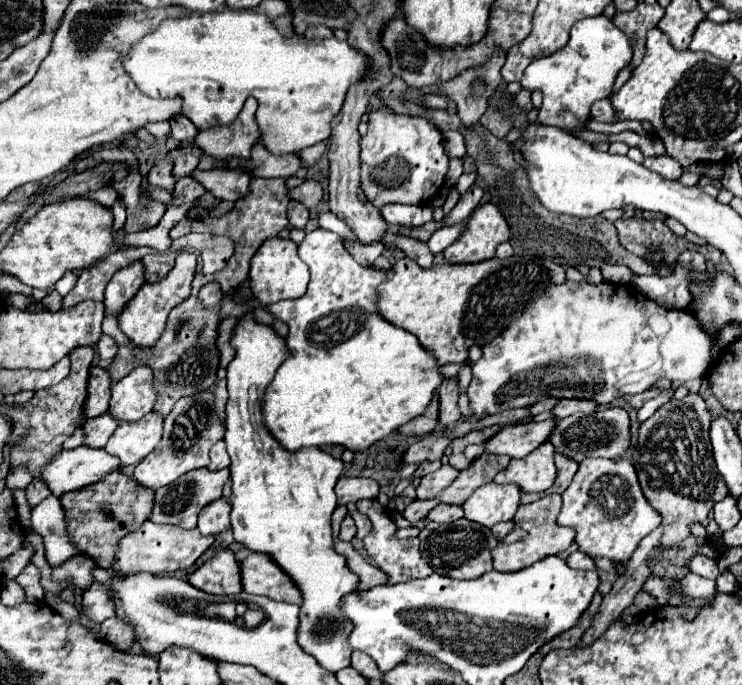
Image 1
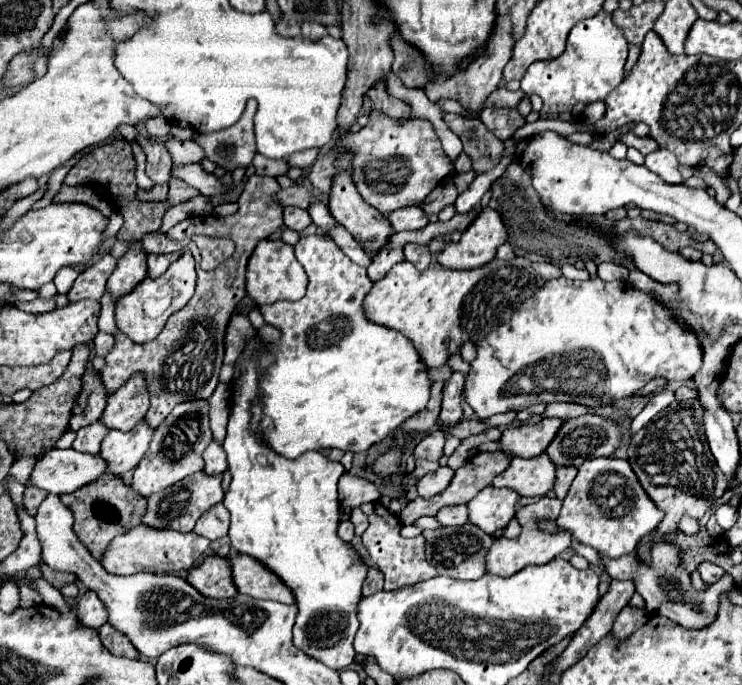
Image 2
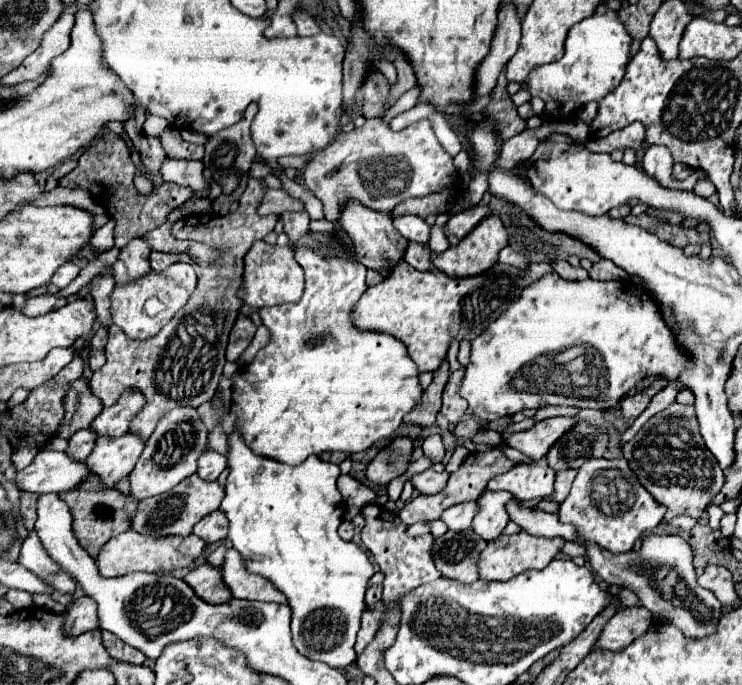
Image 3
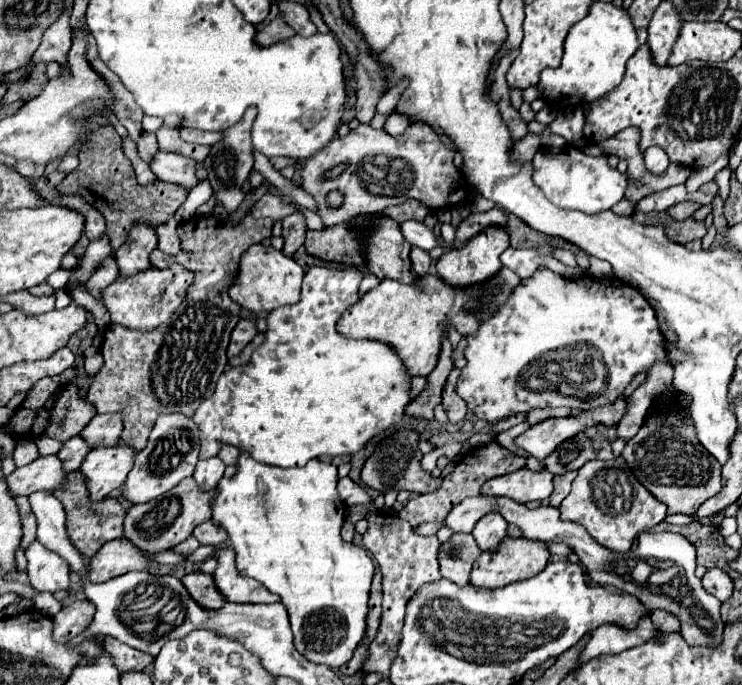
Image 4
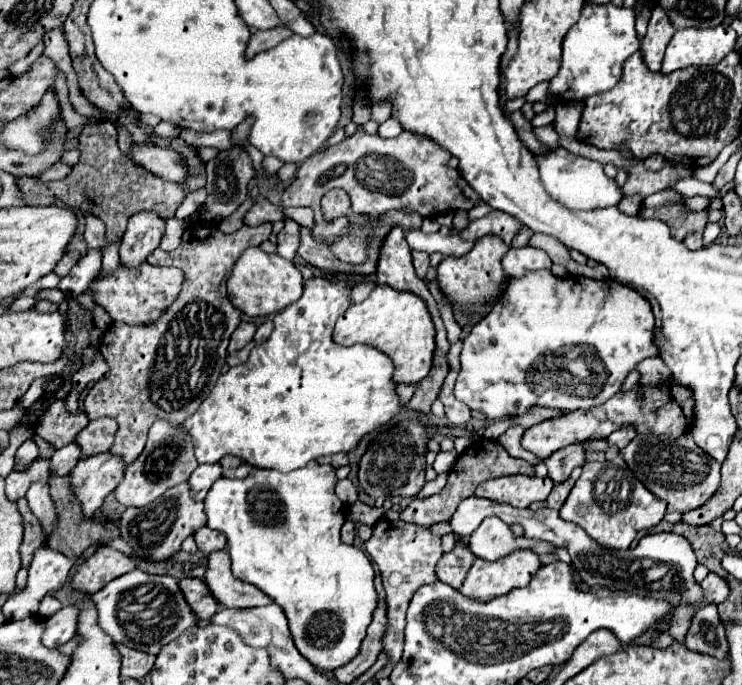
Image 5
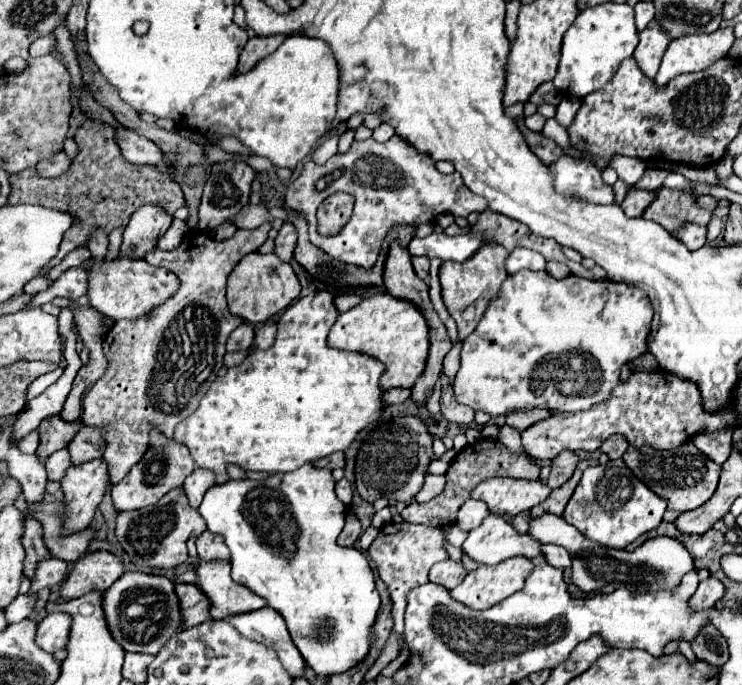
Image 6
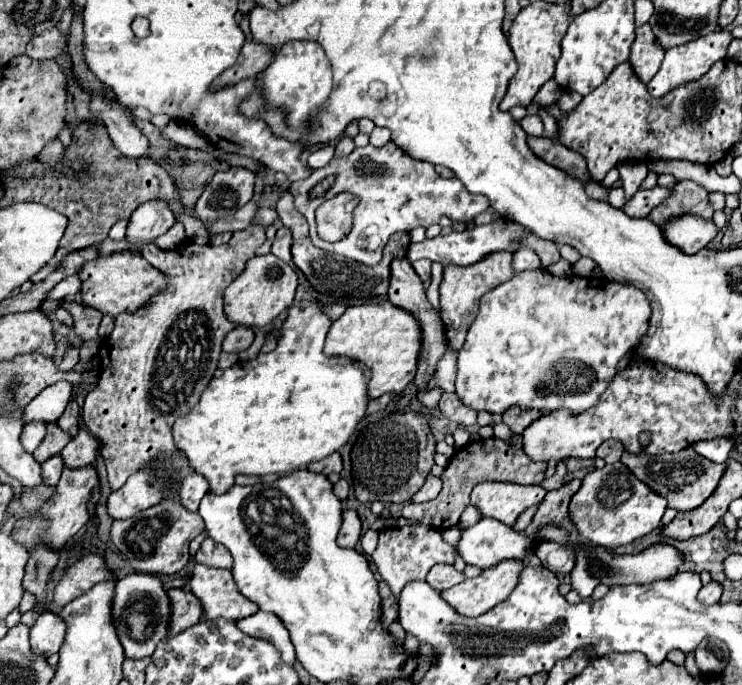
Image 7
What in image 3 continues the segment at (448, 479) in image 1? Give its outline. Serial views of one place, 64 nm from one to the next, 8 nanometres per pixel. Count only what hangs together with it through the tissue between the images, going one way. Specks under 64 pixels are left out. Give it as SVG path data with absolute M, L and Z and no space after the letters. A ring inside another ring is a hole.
M426 470L422 474L416 474L412 478L414 482L414 488L420 492L420 494L436 494L444 488L444 484L448 482L448 472L432 472L432 470Z

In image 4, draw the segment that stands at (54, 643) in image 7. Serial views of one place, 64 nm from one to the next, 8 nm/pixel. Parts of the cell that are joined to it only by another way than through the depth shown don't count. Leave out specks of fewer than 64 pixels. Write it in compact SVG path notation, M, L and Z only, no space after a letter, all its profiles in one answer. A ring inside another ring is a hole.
M76 600L64 606L54 616L54 640L56 642L70 642L78 634L82 634L94 616L94 604L90 600Z

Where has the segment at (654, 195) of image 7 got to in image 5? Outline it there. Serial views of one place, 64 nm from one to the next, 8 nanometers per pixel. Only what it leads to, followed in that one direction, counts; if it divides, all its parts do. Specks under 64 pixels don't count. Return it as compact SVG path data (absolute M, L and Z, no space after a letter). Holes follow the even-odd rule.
M624 196L618 204L618 210L628 214L628 216L636 216L638 210L640 210L640 204L642 204L642 198L640 196Z

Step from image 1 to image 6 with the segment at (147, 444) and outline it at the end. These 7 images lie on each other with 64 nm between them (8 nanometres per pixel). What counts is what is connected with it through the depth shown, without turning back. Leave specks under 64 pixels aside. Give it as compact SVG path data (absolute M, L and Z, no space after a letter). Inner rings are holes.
M104 458L88 460L88 464L76 464L68 468L66 476L62 478L64 502L68 504L64 534L82 530L90 524L110 486L110 470Z

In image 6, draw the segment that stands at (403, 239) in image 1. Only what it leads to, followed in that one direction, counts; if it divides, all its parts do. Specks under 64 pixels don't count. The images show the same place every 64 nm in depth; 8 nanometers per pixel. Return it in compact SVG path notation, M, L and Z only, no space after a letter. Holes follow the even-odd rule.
M416 256L412 258L412 264L414 264L414 270L418 274L418 278L426 278L428 276L428 266L430 266L430 260L426 256Z

